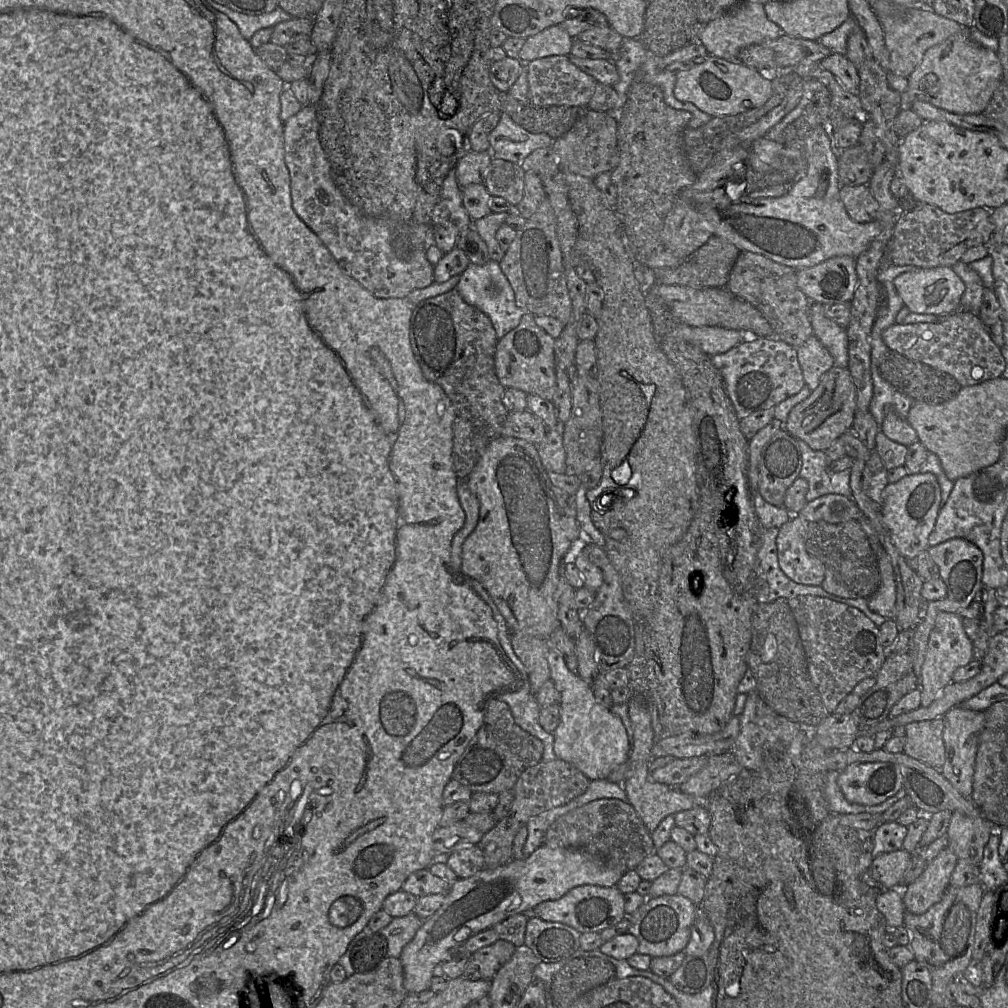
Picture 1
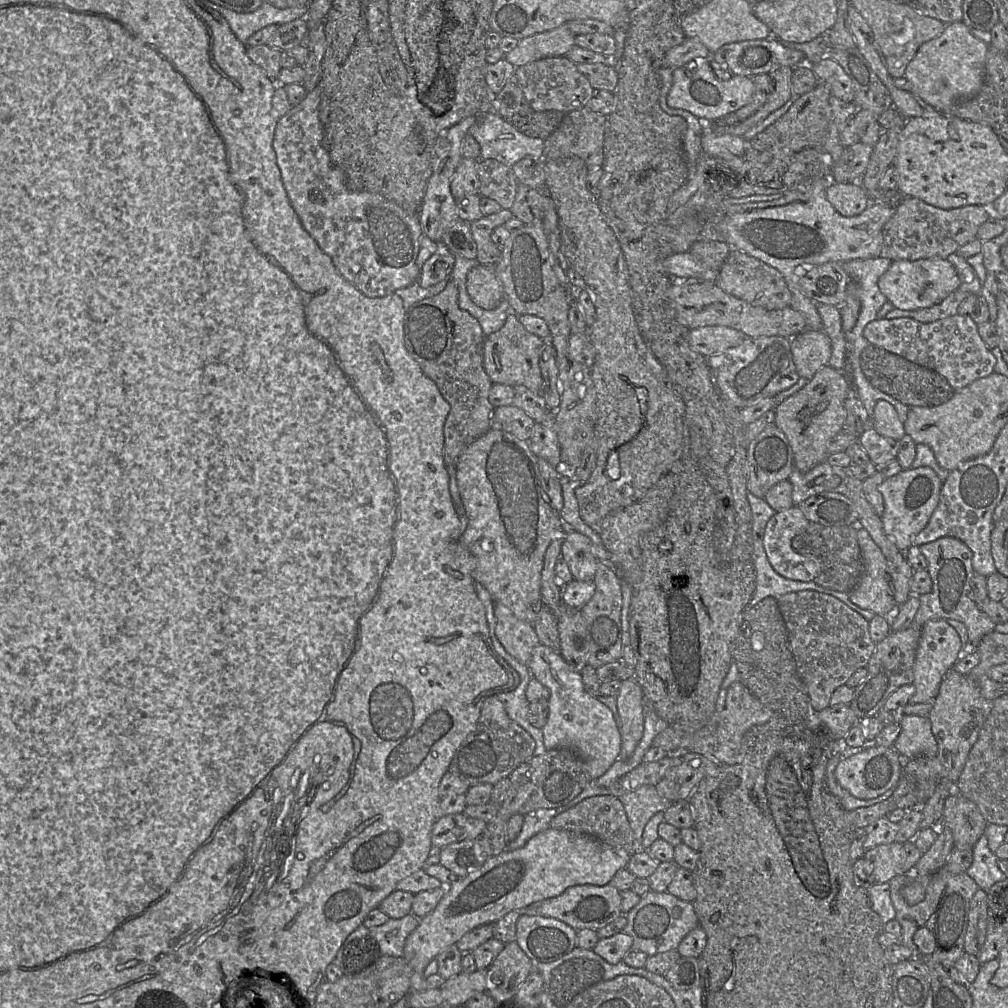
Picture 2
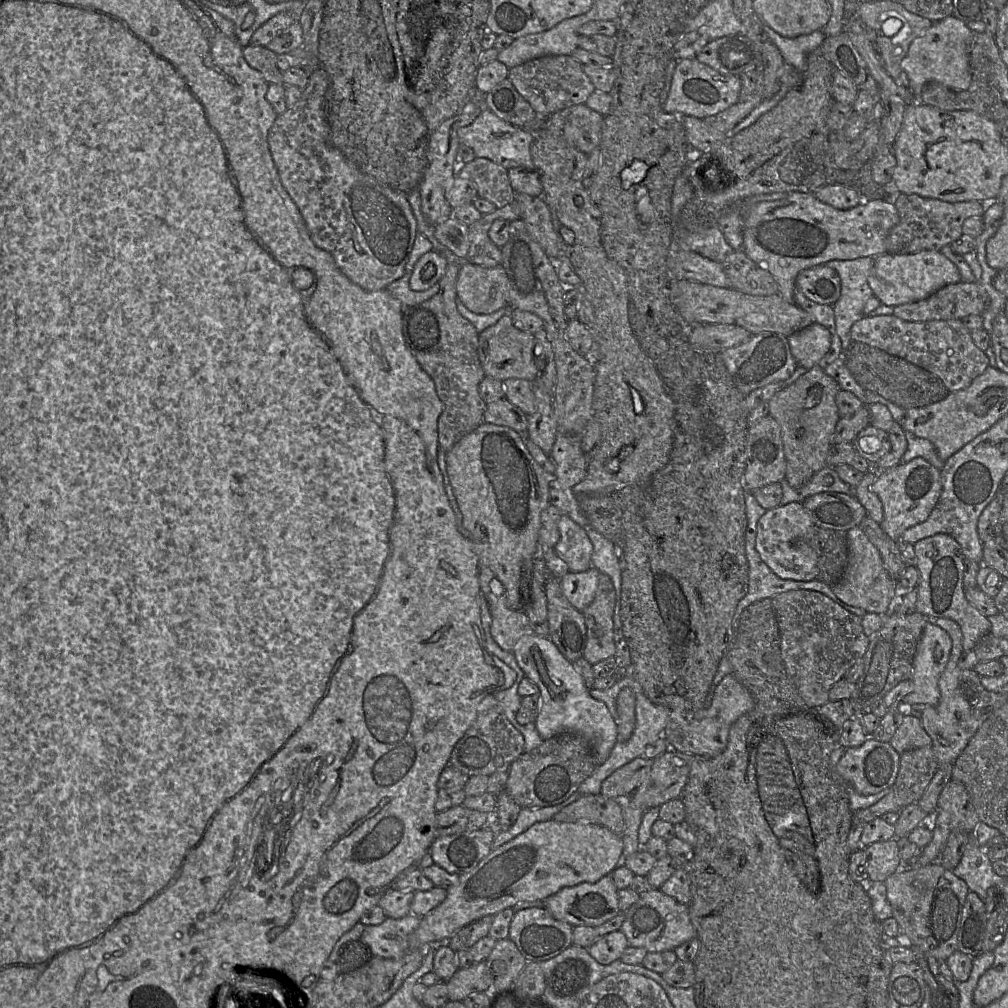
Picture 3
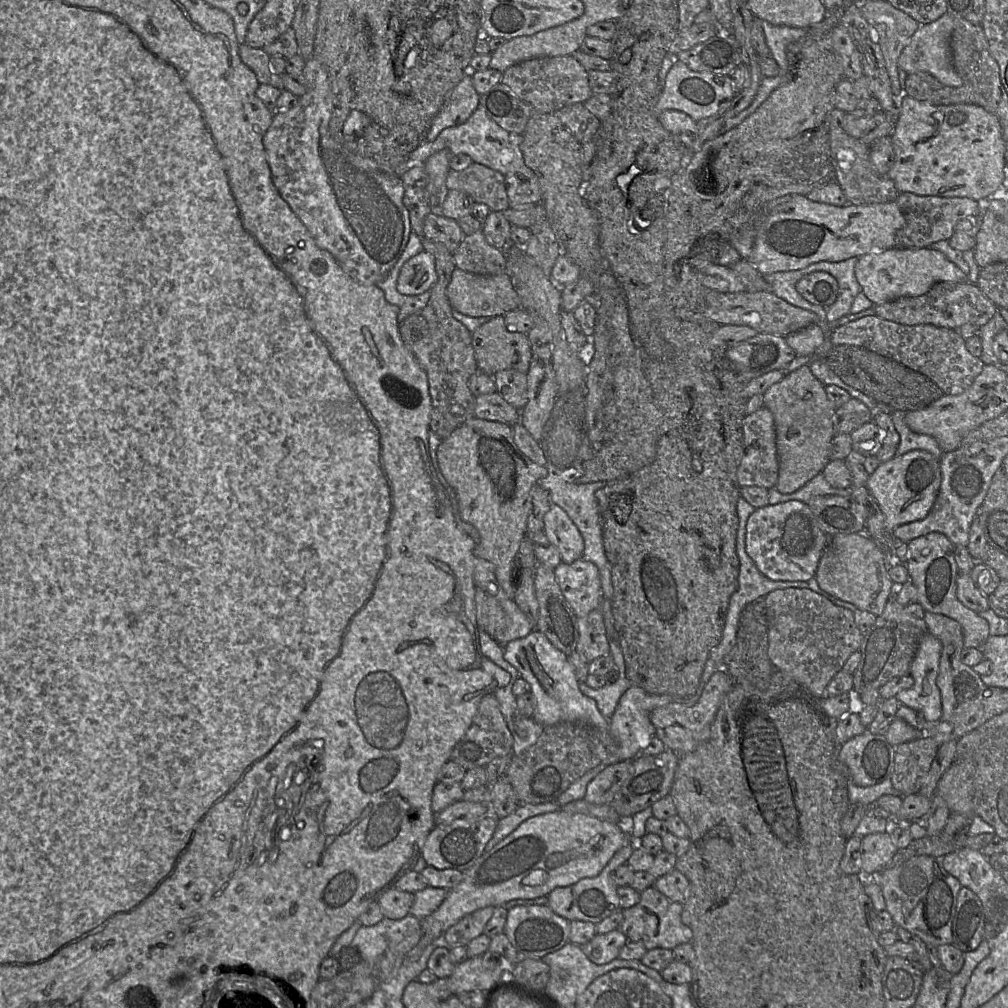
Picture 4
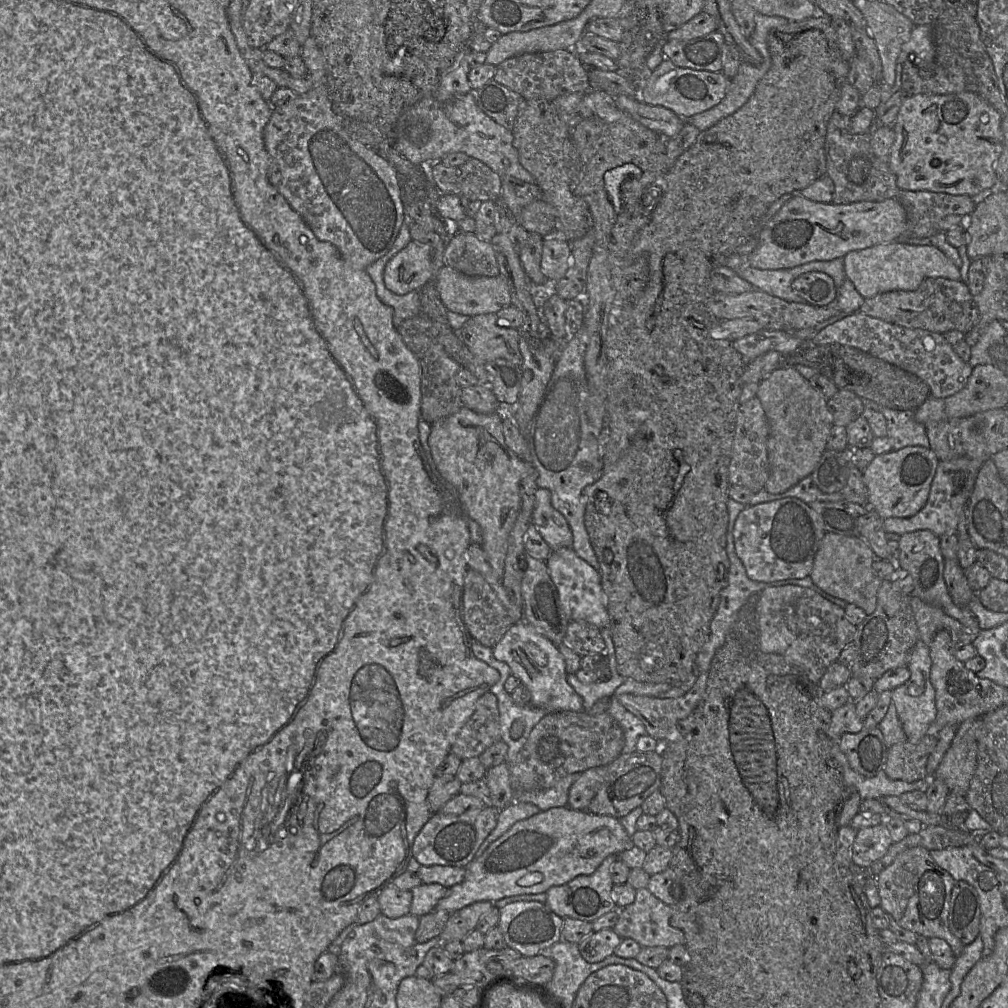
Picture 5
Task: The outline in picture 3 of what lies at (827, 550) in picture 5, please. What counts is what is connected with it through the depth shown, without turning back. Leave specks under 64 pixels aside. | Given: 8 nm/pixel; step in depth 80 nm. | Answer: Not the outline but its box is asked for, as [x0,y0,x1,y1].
[833,527,896,615]

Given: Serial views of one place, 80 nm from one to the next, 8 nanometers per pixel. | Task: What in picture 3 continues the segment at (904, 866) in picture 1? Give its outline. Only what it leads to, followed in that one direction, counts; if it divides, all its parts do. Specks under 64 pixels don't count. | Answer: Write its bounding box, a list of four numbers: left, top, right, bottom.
[861,838,906,882]

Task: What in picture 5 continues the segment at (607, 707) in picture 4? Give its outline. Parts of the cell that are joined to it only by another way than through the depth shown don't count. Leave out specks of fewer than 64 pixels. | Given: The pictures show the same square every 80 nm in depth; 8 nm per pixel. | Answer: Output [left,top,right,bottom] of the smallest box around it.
[567,658,625,711]

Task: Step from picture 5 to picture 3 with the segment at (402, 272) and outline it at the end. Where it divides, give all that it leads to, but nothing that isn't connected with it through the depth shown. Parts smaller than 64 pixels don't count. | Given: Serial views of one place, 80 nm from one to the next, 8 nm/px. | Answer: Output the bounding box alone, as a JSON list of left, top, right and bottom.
[409,250,448,291]

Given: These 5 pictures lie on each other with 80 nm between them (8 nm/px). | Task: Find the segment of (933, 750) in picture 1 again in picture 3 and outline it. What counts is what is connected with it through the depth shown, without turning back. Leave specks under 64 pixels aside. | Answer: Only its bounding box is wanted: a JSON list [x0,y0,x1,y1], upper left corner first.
[889,714,932,754]

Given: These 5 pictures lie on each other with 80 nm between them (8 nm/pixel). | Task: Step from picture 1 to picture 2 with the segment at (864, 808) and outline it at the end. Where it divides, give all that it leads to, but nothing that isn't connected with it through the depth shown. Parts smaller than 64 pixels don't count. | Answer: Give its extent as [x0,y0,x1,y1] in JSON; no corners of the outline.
[826,748,896,811]

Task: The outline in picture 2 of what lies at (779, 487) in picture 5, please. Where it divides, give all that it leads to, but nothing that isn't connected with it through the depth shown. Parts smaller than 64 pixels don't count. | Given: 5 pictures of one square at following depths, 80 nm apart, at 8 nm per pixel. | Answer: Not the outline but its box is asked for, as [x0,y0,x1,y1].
[773,366,851,473]

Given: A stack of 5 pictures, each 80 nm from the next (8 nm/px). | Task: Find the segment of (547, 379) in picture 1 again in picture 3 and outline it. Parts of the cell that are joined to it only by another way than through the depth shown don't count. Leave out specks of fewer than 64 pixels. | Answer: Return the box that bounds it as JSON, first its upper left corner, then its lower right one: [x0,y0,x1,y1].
[478,315,539,381]

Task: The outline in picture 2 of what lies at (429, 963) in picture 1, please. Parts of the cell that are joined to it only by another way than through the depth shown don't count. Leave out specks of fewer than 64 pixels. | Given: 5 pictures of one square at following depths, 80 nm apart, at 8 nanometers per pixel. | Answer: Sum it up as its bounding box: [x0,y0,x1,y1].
[403,827,630,982]

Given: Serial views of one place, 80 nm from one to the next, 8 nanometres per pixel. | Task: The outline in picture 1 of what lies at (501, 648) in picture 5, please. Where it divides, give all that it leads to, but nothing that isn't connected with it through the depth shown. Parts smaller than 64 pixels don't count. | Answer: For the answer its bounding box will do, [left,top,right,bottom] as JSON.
[547,650,630,781]

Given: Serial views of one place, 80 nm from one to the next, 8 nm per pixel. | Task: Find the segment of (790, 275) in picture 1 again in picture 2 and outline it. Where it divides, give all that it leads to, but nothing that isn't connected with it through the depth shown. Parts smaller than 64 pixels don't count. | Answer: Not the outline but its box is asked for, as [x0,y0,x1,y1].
[716,249,792,310]

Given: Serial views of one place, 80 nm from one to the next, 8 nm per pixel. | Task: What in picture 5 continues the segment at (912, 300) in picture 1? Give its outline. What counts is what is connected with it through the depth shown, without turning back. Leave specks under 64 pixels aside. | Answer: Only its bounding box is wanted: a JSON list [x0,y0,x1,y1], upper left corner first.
[843,242,961,299]

